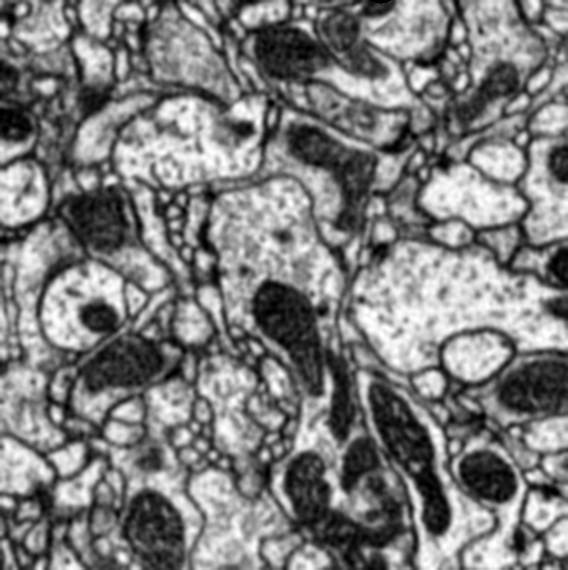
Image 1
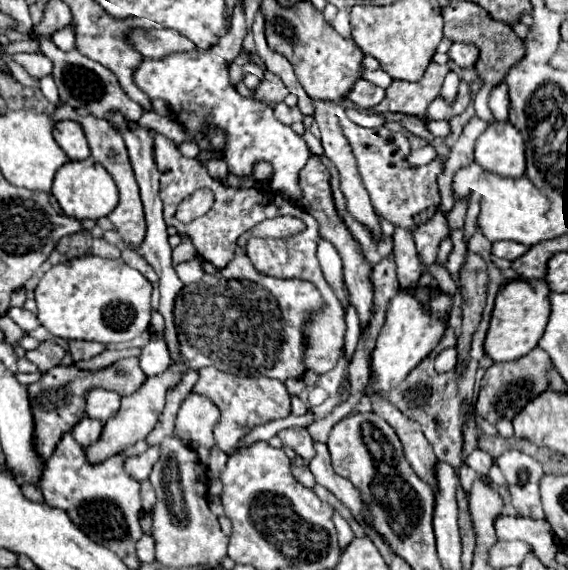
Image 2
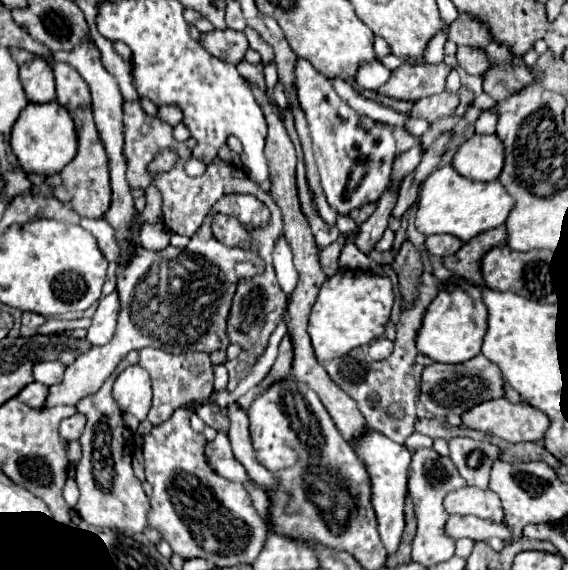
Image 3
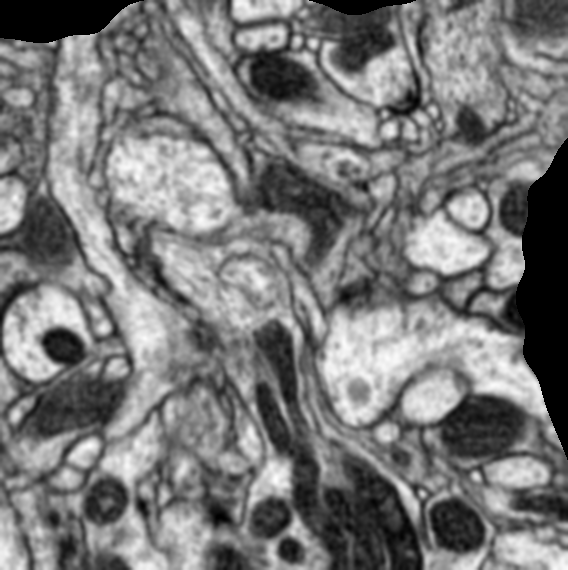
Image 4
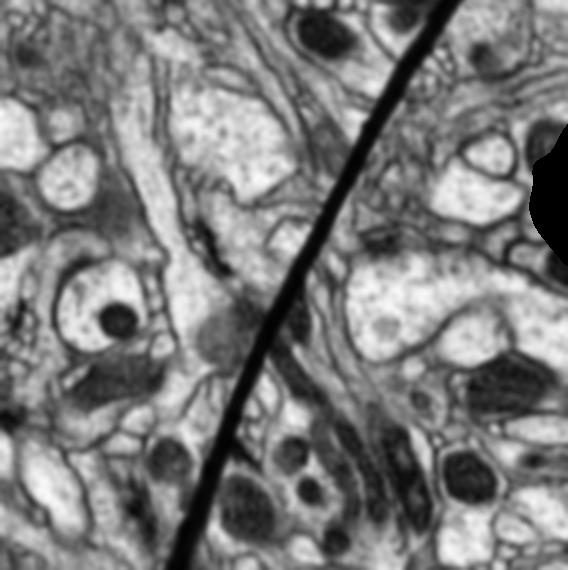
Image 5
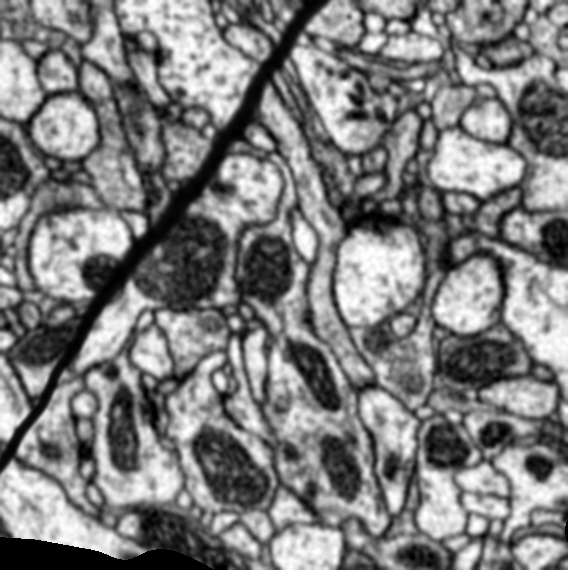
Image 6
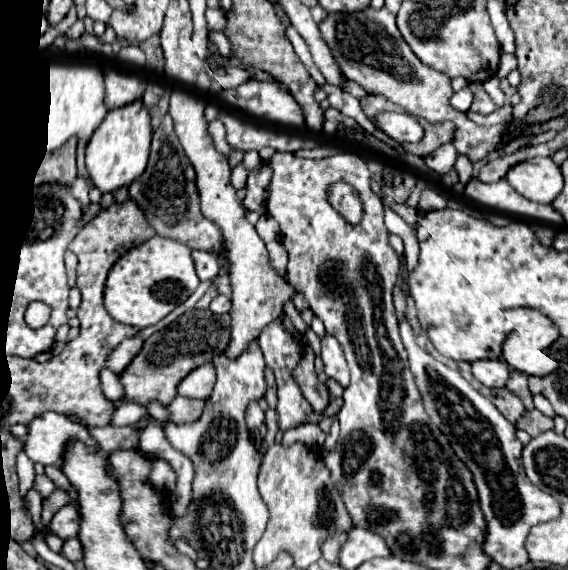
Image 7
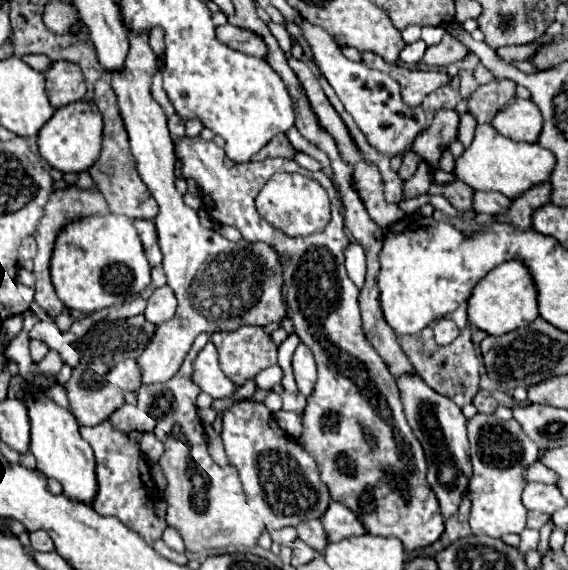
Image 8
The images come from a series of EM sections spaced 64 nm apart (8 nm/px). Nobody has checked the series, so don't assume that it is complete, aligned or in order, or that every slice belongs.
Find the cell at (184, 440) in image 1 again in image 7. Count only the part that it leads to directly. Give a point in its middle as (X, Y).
(254, 416)

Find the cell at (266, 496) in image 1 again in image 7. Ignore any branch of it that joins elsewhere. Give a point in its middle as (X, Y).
(302, 510)

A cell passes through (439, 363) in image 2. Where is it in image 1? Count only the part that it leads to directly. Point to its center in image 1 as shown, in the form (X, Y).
(431, 385)

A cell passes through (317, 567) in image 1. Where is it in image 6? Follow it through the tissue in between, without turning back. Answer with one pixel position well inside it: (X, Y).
(287, 509)

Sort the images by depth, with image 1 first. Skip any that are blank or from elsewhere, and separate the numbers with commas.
1, 7, 4, 5, 8, 6, 3, 2

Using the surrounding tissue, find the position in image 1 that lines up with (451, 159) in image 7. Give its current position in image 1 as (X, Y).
(413, 147)

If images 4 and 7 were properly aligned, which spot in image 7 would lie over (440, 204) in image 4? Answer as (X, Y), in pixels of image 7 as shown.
(506, 177)

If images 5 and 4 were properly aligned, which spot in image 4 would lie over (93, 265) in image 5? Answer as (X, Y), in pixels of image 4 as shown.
(30, 287)

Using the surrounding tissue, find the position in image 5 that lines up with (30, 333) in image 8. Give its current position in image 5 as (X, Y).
(11, 354)

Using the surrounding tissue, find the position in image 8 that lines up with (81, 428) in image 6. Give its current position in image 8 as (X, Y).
(155, 471)

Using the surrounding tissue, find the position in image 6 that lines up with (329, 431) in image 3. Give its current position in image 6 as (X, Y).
(346, 395)

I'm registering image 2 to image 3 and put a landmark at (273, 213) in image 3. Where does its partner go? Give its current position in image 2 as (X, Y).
(315, 226)

